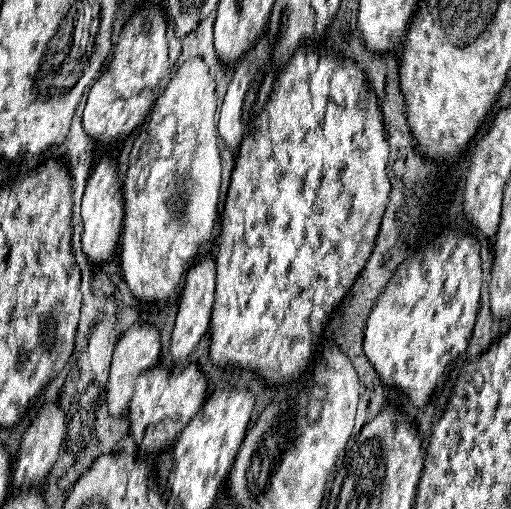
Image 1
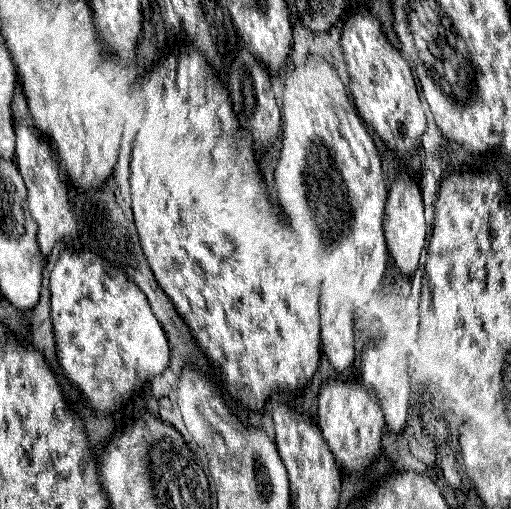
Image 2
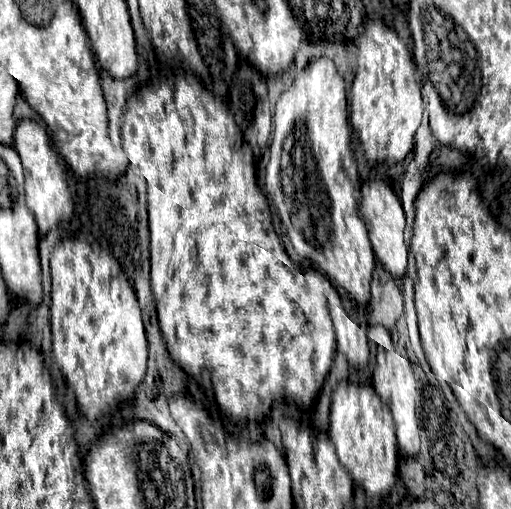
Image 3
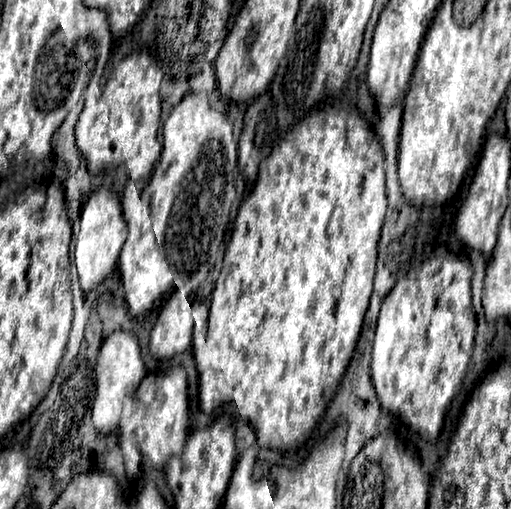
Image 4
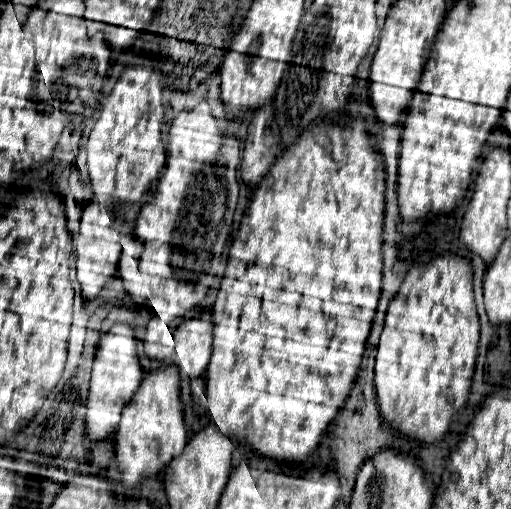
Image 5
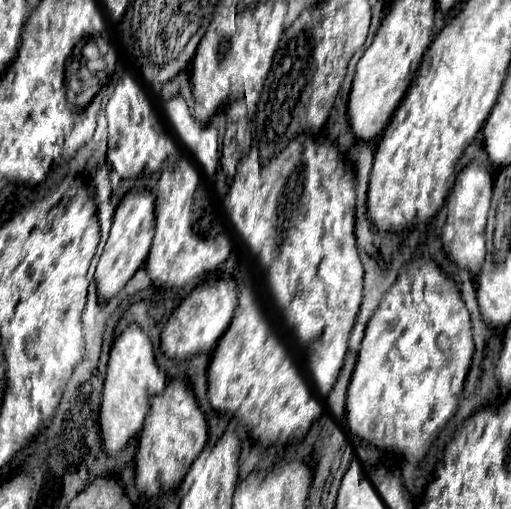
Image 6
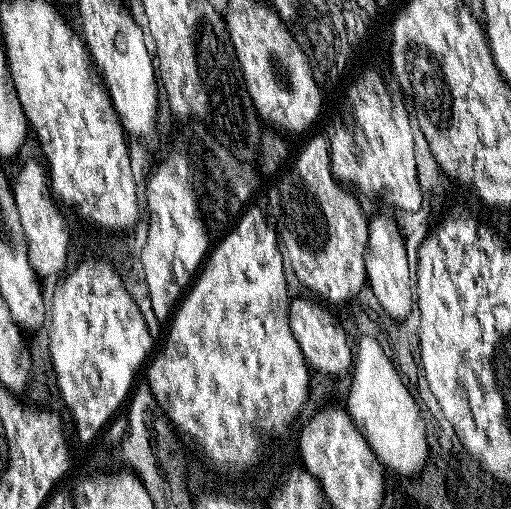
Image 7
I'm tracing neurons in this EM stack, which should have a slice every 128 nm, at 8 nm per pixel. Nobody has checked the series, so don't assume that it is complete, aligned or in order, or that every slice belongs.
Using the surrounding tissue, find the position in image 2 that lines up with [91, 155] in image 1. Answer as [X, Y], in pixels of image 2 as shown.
[418, 154]

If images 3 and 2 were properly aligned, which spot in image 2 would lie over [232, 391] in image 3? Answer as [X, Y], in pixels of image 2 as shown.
[238, 389]

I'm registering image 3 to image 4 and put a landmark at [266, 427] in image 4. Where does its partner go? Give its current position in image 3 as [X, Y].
[265, 419]

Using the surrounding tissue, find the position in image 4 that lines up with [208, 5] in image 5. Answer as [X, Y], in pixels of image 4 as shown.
[206, 1]

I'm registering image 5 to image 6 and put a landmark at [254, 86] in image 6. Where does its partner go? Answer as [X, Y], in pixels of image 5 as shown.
[275, 76]

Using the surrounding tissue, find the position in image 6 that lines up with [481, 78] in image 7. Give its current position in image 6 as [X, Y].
[34, 72]

